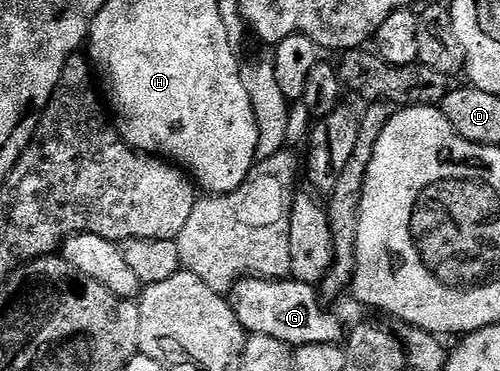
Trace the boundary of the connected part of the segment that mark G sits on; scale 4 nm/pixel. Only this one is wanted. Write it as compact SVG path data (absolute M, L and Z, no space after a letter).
M237 279L230 288L230 302L238 321L248 335L275 337L277 341L289 343L292 348L318 345L319 343L339 344L345 338L346 327L332 311L323 307L322 296L313 284L300 283L297 279Z

